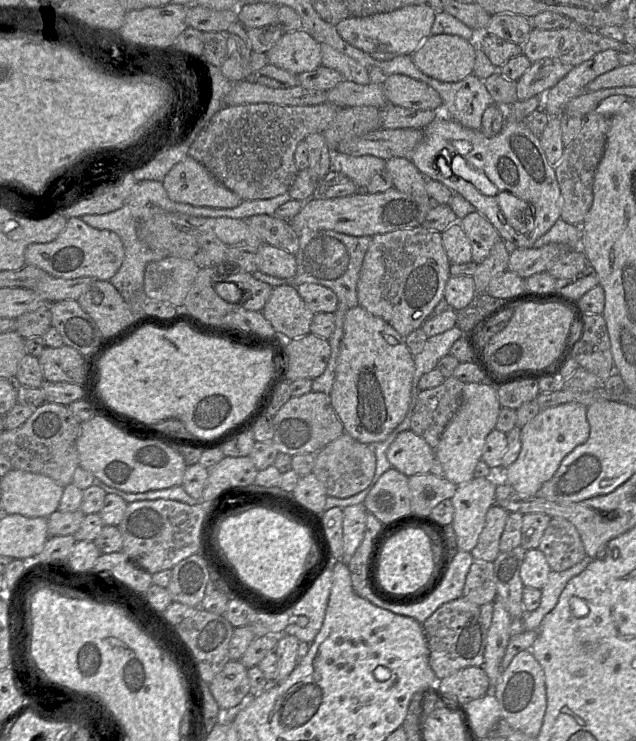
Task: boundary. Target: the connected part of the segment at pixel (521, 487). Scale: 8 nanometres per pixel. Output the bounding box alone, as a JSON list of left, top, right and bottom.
[500,403,590,496]

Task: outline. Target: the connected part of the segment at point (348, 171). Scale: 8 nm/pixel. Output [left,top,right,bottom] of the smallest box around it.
[331,151,386,190]

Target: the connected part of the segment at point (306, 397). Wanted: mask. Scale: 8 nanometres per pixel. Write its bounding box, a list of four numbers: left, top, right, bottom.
[273,392,344,456]

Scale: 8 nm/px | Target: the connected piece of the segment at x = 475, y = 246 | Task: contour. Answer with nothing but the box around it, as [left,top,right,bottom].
[461,211,501,264]

